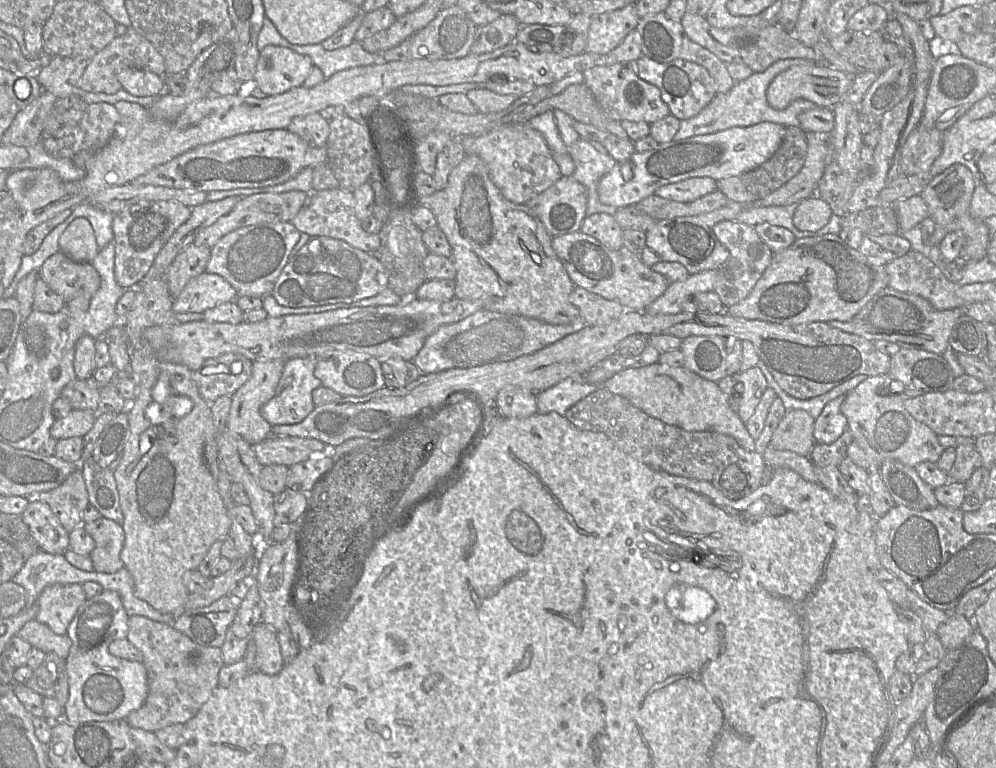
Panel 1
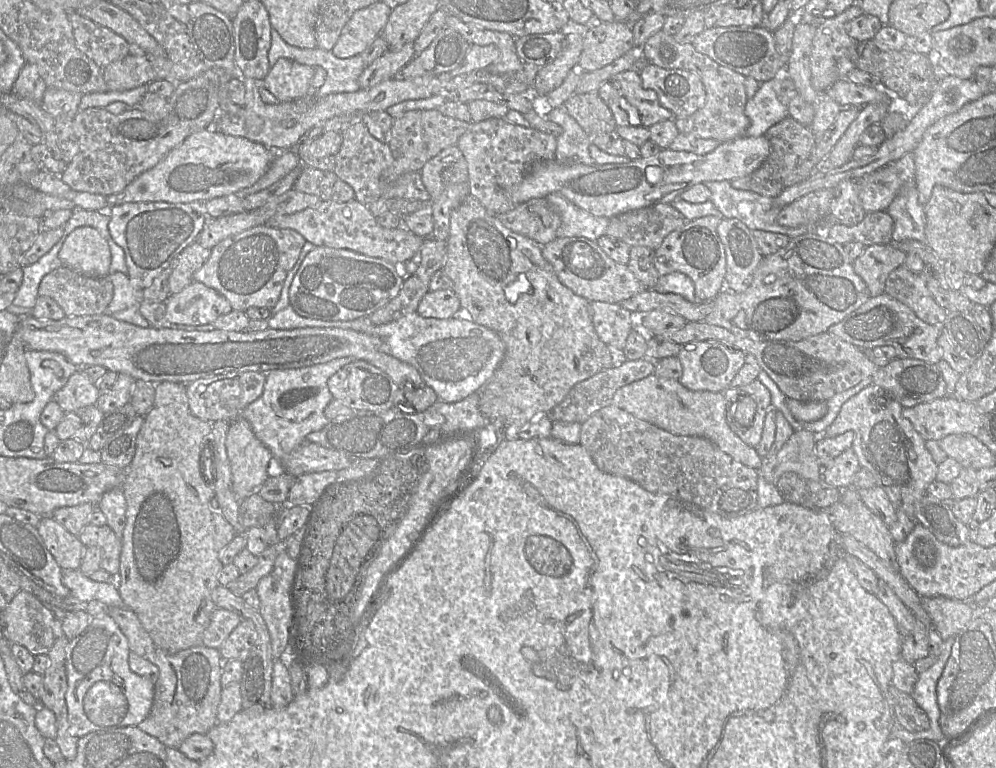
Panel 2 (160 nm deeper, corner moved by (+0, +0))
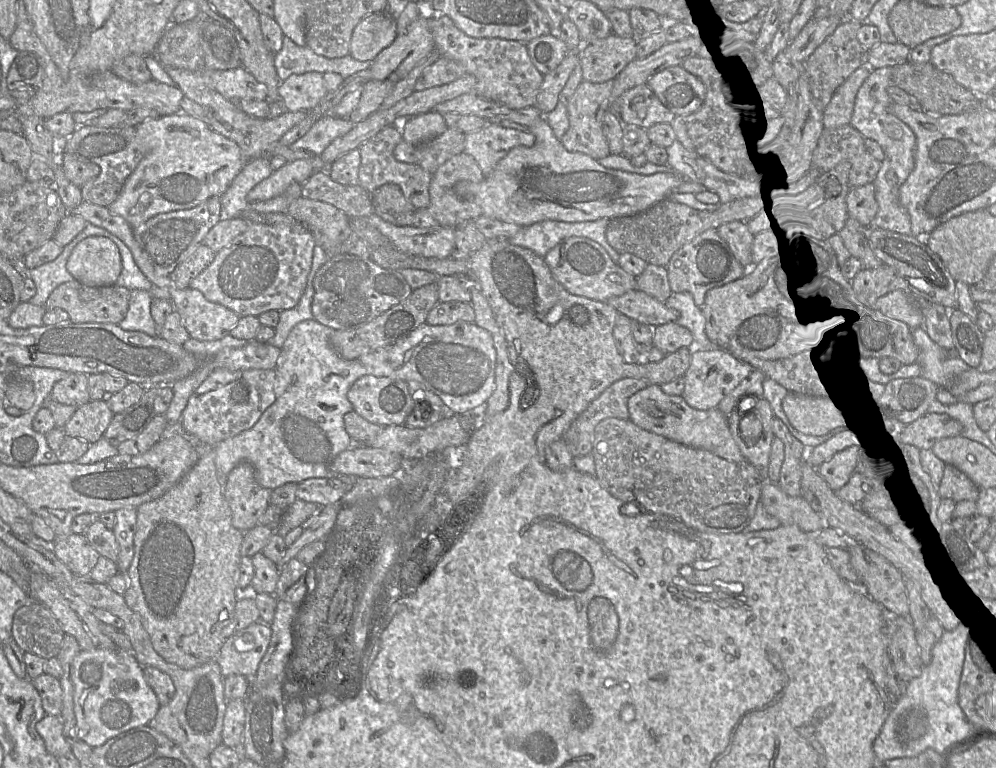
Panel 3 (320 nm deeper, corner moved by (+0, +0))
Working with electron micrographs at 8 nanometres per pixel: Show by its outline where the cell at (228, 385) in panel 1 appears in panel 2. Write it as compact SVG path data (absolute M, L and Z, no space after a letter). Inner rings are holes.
M256 371L230 372L226 375L219 374L195 380L187 386L190 411L194 416L210 423L219 420L234 421L238 417L241 417L241 413L248 405L262 395L265 382L266 374Z

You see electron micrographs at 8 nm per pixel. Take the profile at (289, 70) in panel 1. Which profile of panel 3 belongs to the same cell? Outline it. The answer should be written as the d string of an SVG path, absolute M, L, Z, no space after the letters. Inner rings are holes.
M310 71L292 74L281 81L278 88L279 98L288 111L308 111L320 104L328 94L323 74Z

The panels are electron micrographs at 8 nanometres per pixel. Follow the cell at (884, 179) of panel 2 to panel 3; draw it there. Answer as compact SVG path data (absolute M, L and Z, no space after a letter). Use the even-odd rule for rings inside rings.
M873 183L850 188L846 197L846 205L849 217L869 227L879 209Z

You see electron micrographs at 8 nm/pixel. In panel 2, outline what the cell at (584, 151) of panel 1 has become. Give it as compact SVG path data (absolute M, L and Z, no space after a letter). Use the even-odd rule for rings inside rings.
M564 107L553 108L548 112L546 118L561 126L563 130L556 137L555 160L561 163L578 162L585 165L595 164L589 152L591 137L568 114Z

